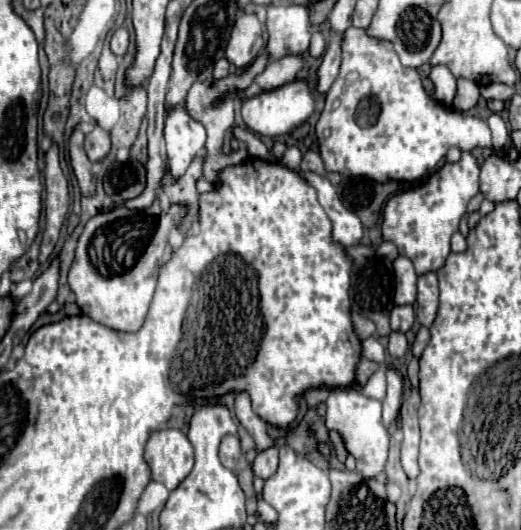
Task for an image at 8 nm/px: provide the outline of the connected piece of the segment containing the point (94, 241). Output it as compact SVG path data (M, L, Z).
M156 201L146 211L130 211L126 207L120 207L116 211L110 211L106 215L92 217L76 247L76 259L68 273L68 285L76 295L76 305L80 307L82 315L88 315L92 321L106 325L114 331L136 331L144 323L144 317L148 313L148 305L156 287L162 255L166 249L166 237L174 225L180 225L184 215L188 213L188 207L184 205L170 205L166 213L160 211L160 203Z

